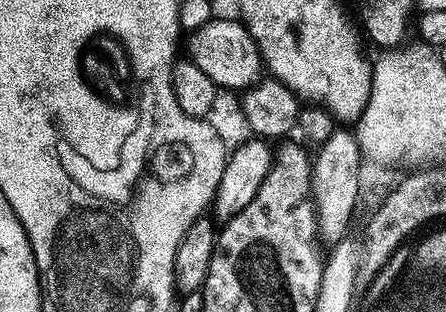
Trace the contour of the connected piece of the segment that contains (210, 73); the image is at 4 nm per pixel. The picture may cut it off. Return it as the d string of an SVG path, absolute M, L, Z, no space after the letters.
M238 20L235 22L210 21L203 21L199 25L203 26L191 36L189 61L194 62L196 68L200 68L200 72L204 72L204 76L208 76L208 80L212 80L214 85L223 91L244 90L243 92L246 92L257 87L260 82L258 77L264 74L264 63L250 31Z

